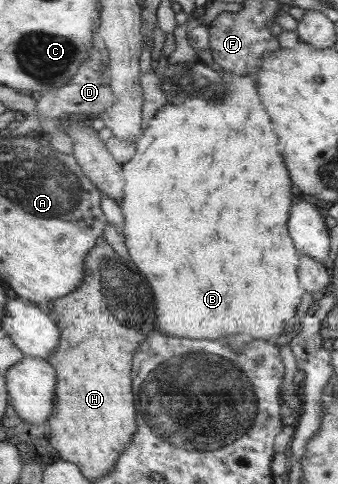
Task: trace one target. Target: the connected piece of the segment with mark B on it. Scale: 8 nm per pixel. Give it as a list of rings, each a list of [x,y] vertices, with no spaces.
[[[222,71],[220,75],[226,81],[226,91],[222,99],[218,99],[216,103],[210,103],[210,101],[204,101],[205,97],[201,95],[186,99],[182,103],[167,103],[157,109],[146,129],[138,136],[135,154],[122,165],[124,183],[120,212],[124,218],[124,229],[122,229],[124,244],[134,265],[132,272],[139,274],[140,271],[148,279],[148,283],[152,283],[152,291],[150,286],[144,286],[144,289],[140,291],[150,291],[150,294],[156,297],[156,315],[160,315],[160,327],[156,327],[158,333],[168,336],[184,335],[187,339],[218,339],[224,335],[242,333],[242,335],[248,335],[250,340],[270,341],[278,337],[278,333],[284,331],[286,319],[294,317],[294,309],[302,297],[299,279],[296,279],[298,255],[296,255],[295,247],[292,247],[290,237],[286,235],[286,219],[288,219],[288,209],[292,203],[292,191],[290,191],[292,187],[288,181],[288,171],[284,169],[282,157],[276,149],[278,139],[272,131],[272,123],[268,115],[264,113],[262,103],[258,101],[254,79],[252,77],[228,77],[232,73],[222,73]]]

